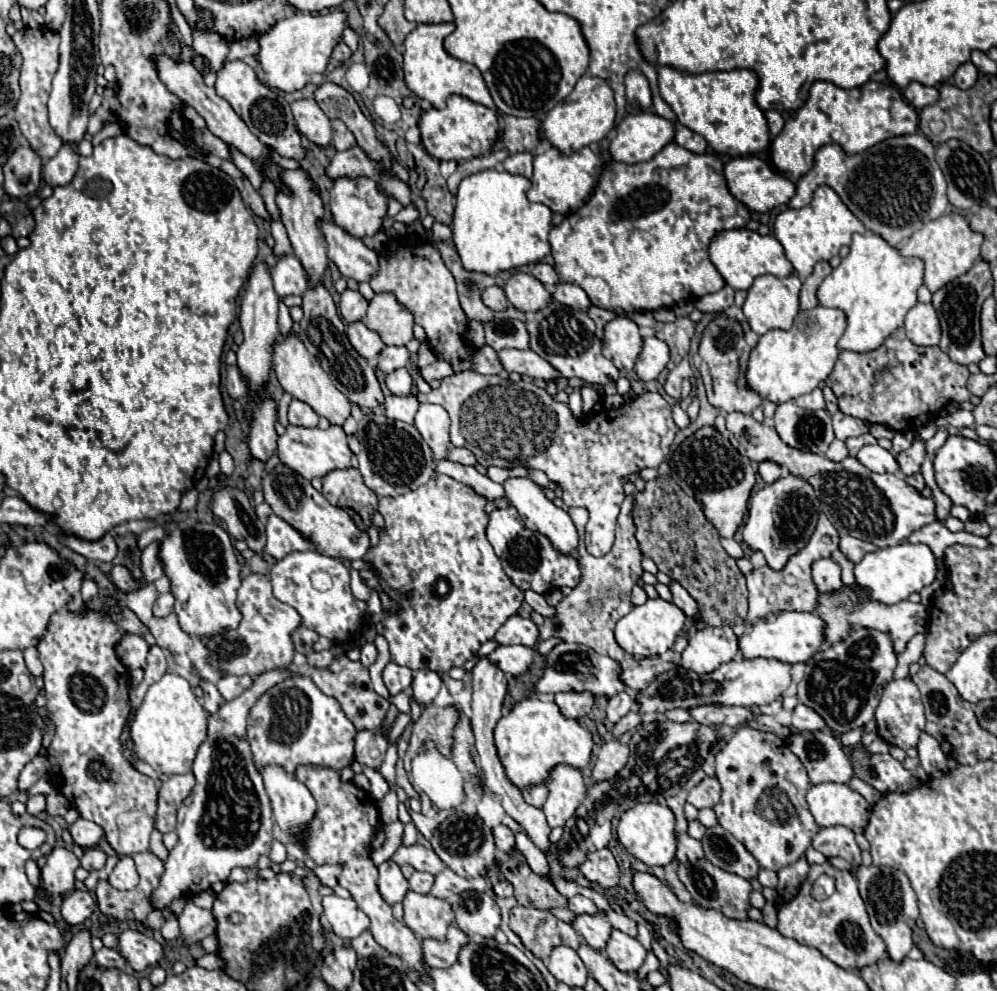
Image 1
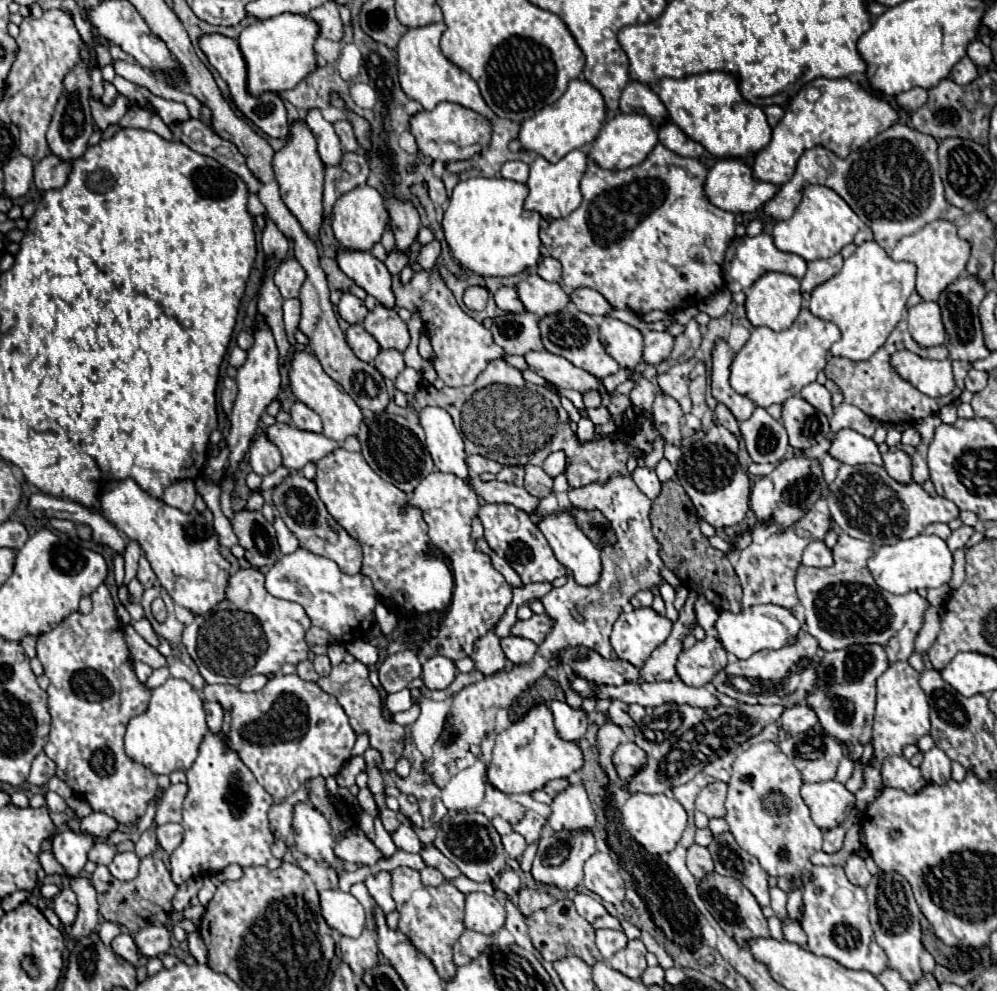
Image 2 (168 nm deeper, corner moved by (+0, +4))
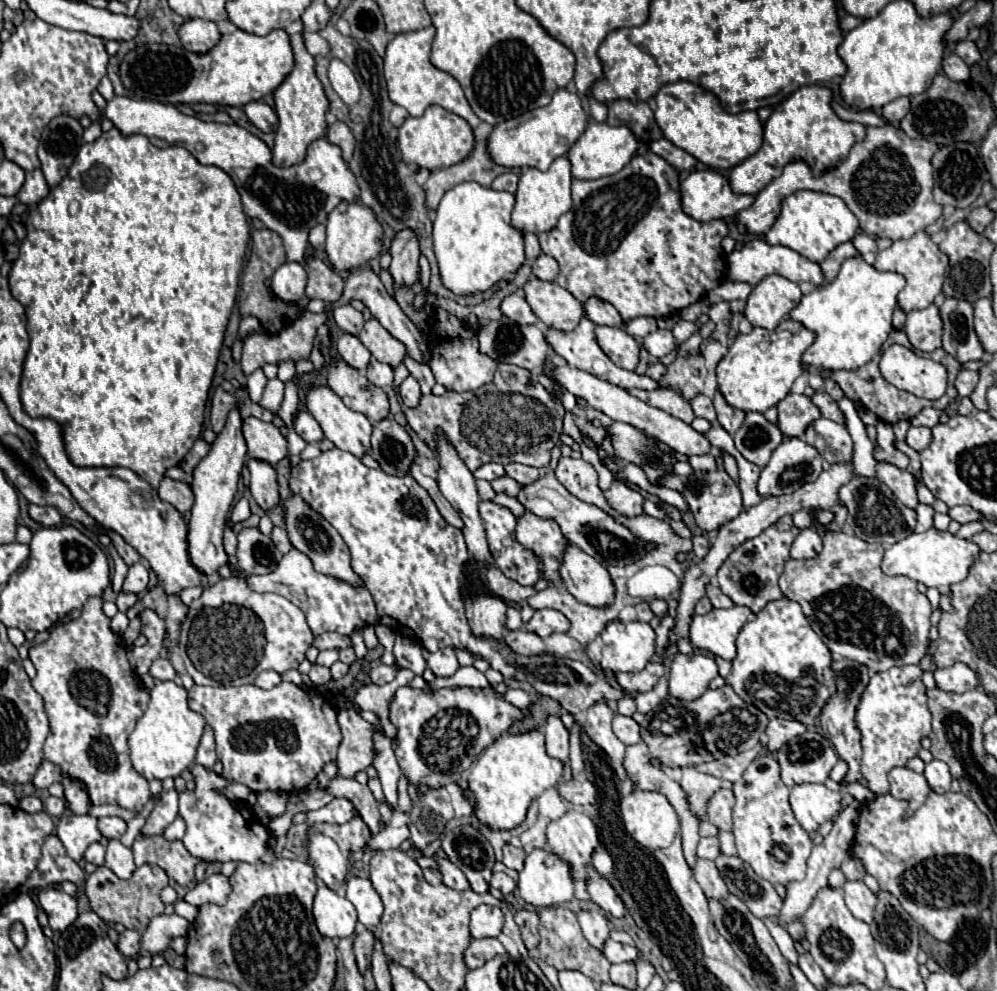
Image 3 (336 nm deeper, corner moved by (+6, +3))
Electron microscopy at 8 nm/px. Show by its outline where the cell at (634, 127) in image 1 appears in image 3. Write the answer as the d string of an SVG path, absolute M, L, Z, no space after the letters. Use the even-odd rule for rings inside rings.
M592 122L568 150L572 176L580 180L596 180L602 176L612 176L630 162L630 158L636 154L638 144L640 142L634 138L634 134L630 134L630 130L626 130L626 126L606 126L600 122Z

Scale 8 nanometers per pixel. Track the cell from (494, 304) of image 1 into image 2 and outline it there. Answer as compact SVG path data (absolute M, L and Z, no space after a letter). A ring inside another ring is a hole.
M500 287L494 293L494 301L502 311L510 311L510 313L522 313L524 311L524 305L520 305L520 299L516 297L514 287Z

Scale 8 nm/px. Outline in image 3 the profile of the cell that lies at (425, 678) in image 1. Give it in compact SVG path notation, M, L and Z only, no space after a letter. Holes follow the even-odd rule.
M442 648L434 654L428 654L426 662L428 662L428 668L436 676L452 676L458 670L458 660L456 660L454 648Z

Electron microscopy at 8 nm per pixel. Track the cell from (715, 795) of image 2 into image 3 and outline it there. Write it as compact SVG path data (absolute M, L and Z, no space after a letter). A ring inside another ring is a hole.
M718 790L712 800L708 802L706 818L718 826L720 830L730 832L732 830L732 806L734 806L734 794L732 790Z

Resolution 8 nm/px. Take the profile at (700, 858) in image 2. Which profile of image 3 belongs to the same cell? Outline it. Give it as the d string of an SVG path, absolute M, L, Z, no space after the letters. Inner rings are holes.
M698 858L692 872L694 872L696 882L704 890L706 898L714 898L720 902L728 898L728 888L726 888L726 884L724 884L724 880L722 880L722 876L720 876L720 872L712 860Z

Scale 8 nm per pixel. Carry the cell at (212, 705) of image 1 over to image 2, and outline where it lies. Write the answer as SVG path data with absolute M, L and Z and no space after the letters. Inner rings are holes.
M204 701L204 711L208 717L208 729L218 733L222 729L222 705L218 701Z

